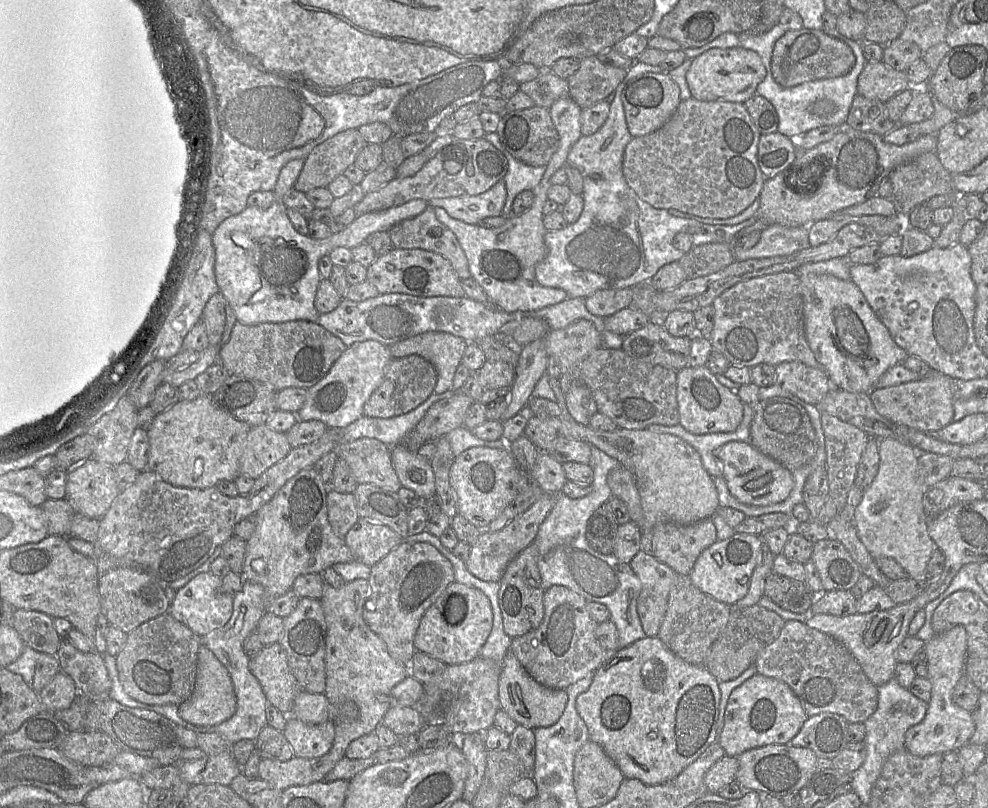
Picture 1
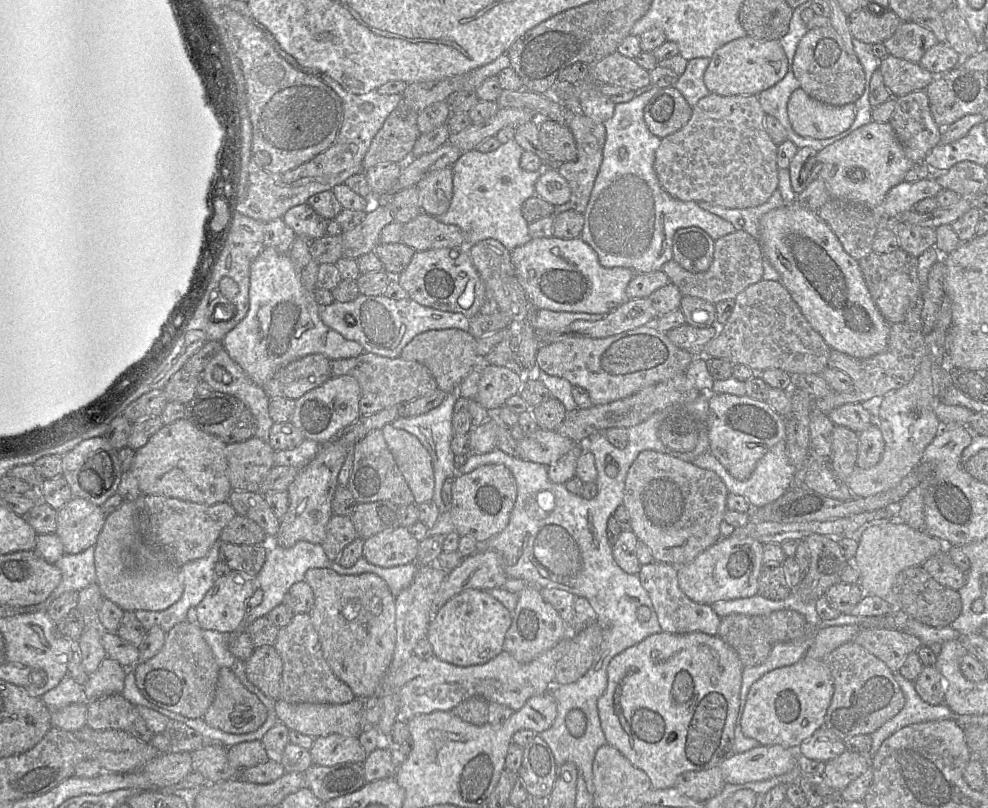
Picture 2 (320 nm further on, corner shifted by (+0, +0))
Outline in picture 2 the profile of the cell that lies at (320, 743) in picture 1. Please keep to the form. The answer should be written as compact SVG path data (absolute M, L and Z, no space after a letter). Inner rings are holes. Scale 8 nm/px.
M330 734L314 738L309 750L312 765L334 766L342 763L363 764L368 752L356 736Z

